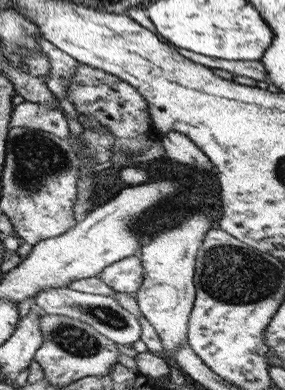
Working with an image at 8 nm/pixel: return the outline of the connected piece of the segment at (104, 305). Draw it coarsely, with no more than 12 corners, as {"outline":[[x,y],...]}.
{"outline":[[41,288],[47,314],[89,324],[115,345],[140,339],[137,317],[113,297]]}

